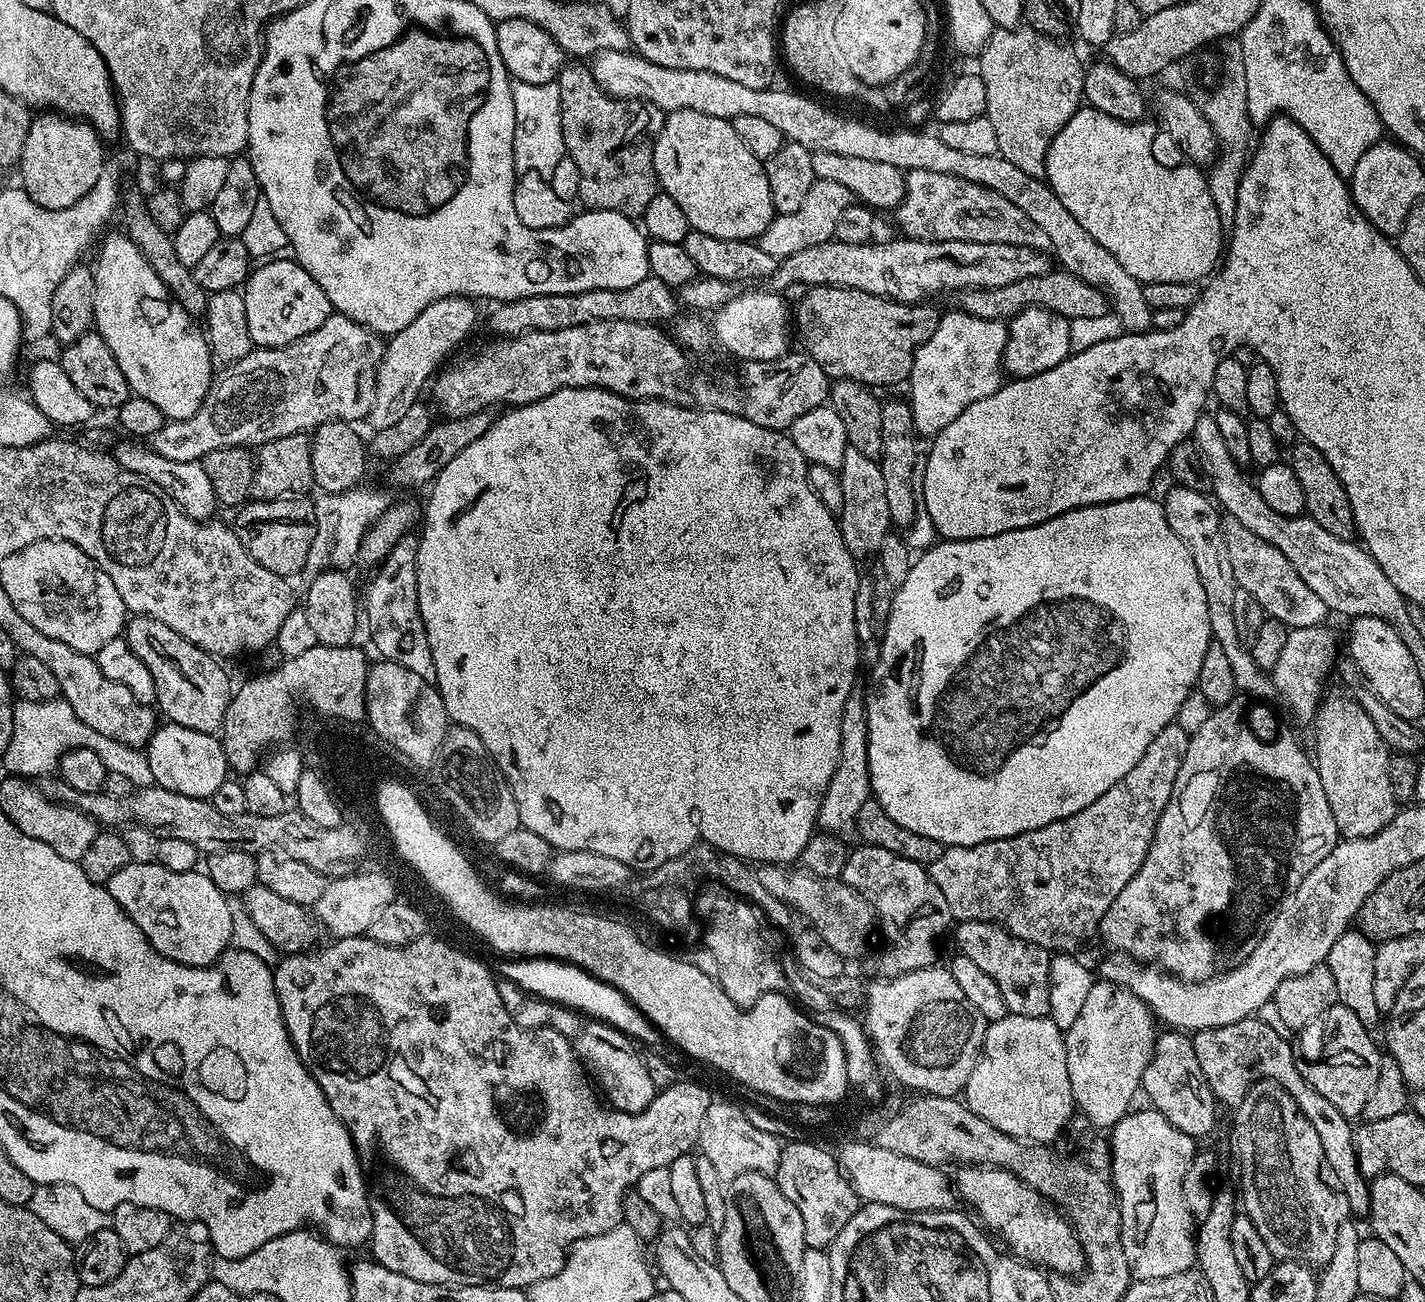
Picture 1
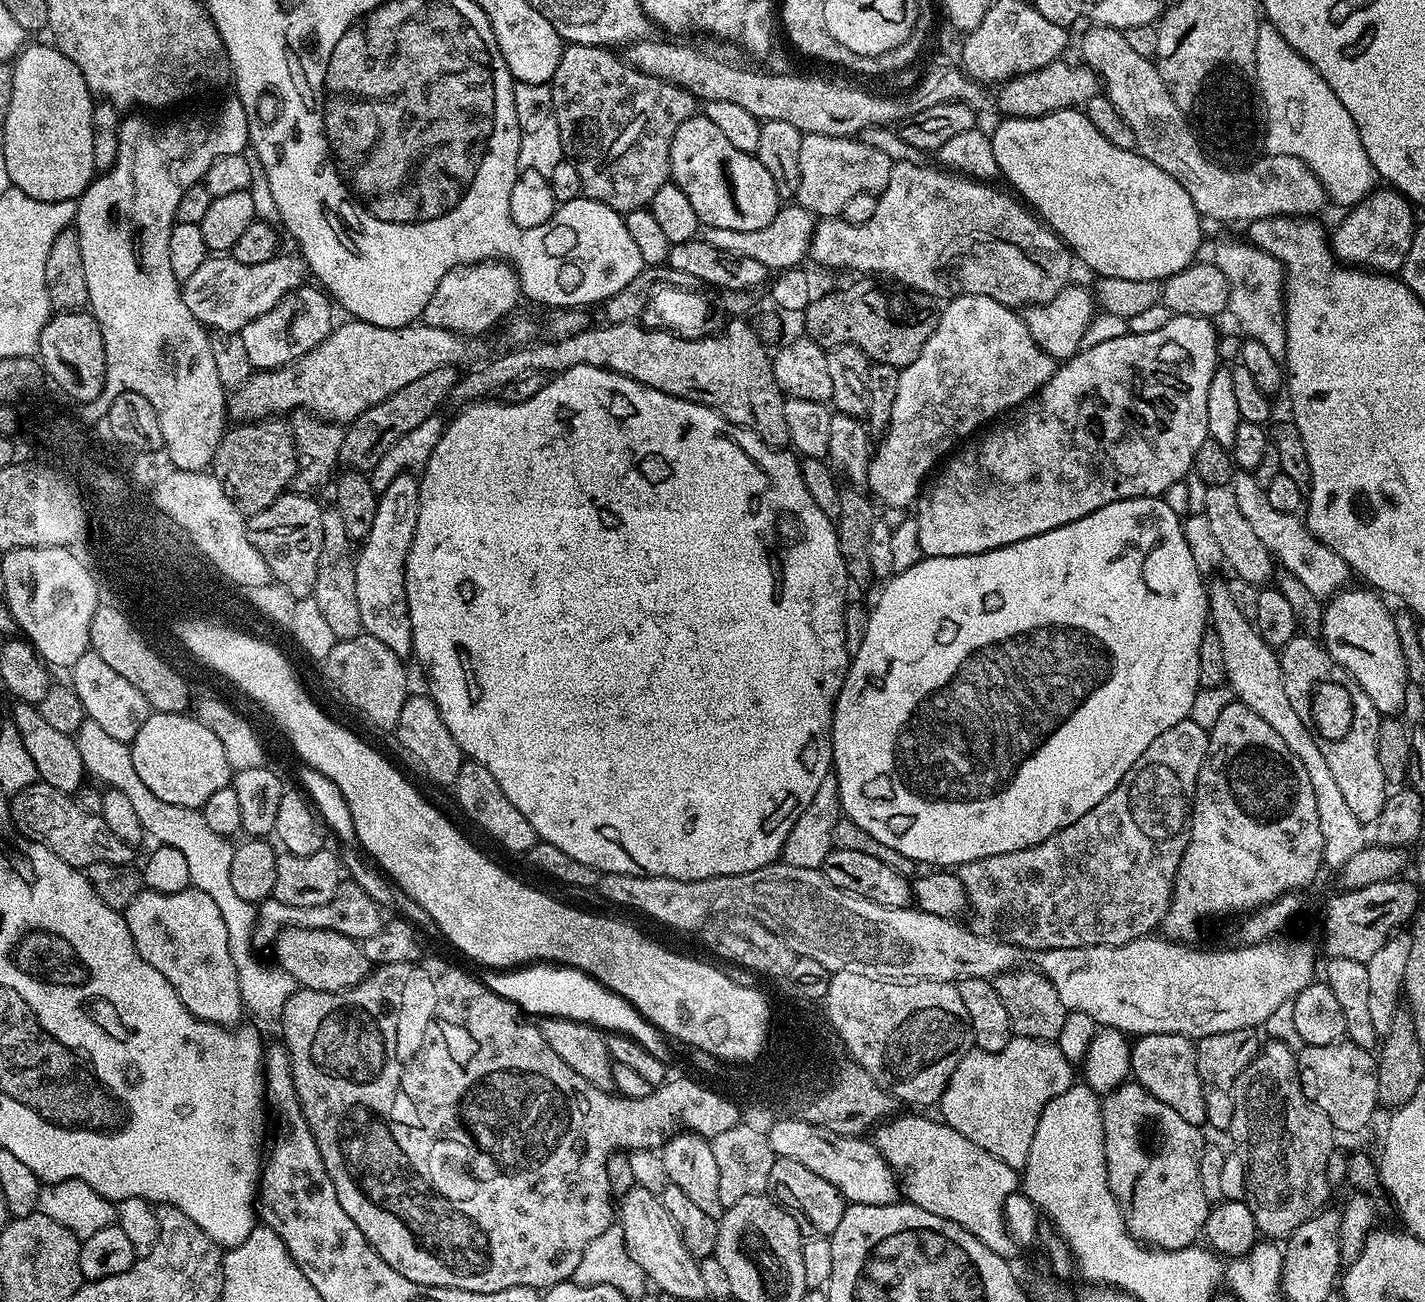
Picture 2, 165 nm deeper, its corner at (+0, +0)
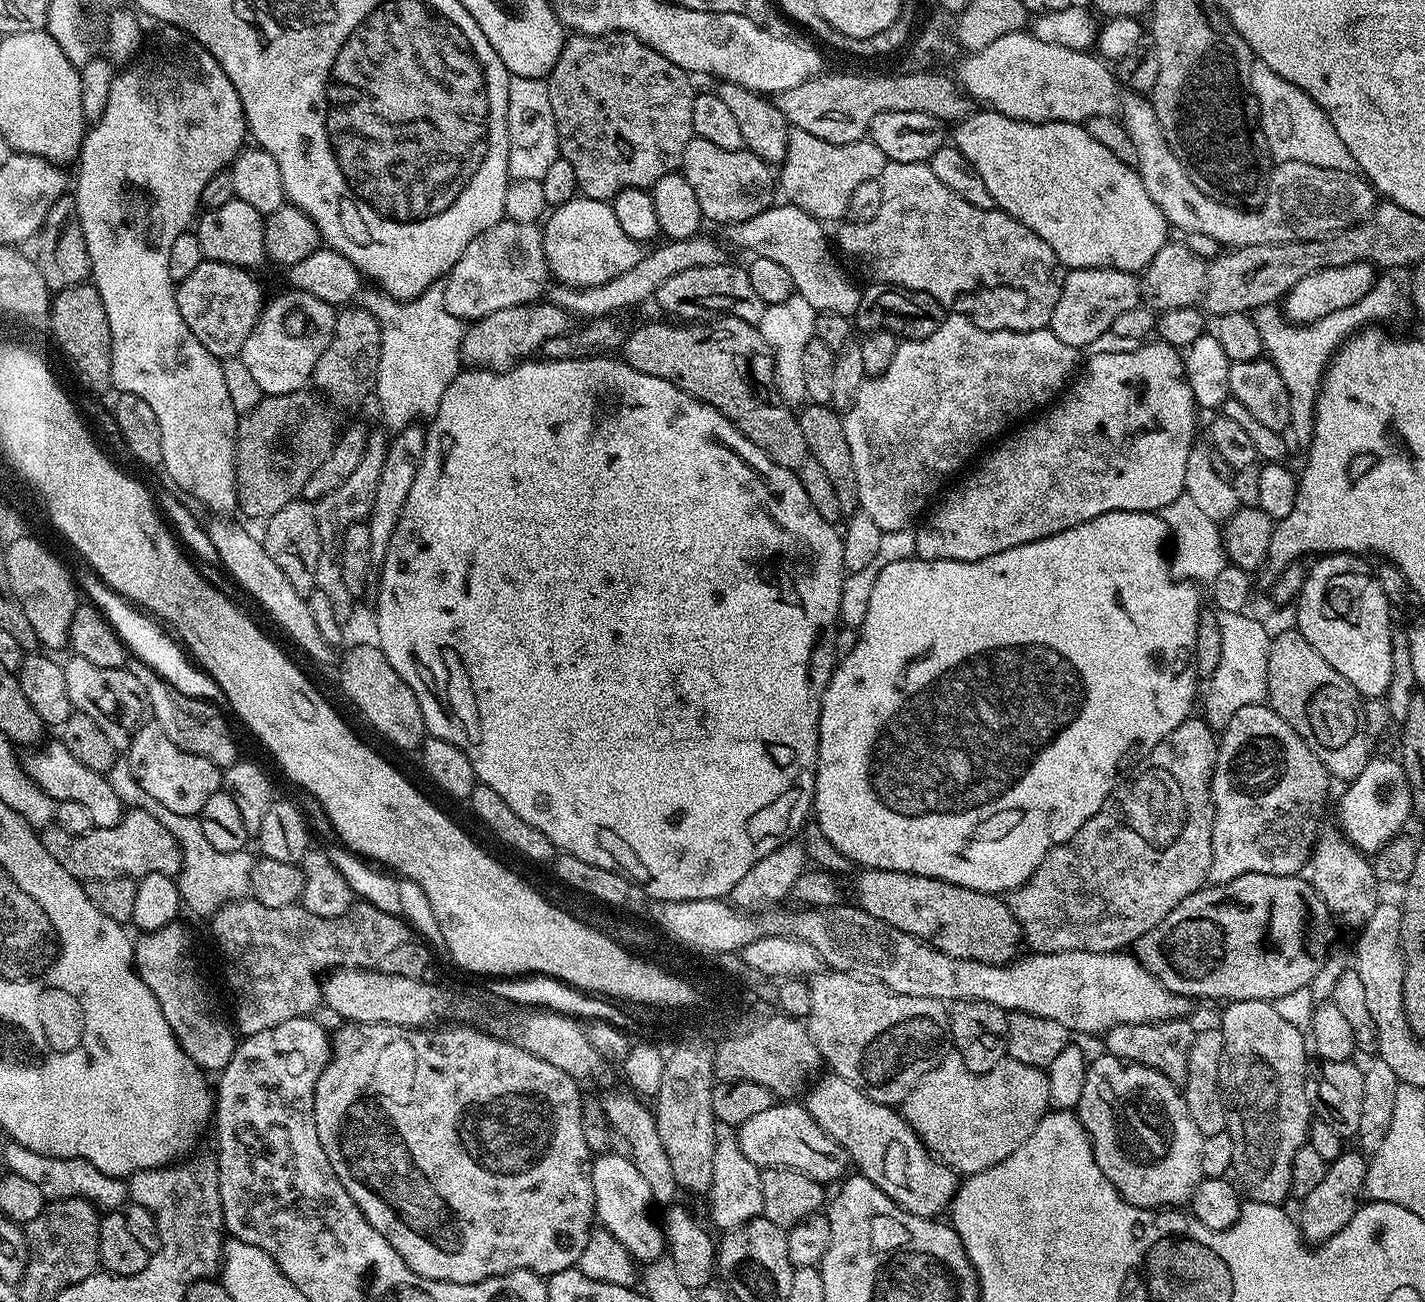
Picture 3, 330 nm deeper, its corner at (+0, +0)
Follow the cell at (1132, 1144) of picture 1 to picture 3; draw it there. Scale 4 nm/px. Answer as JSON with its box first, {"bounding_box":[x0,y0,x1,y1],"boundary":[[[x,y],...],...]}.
{"bounding_box":[1078,1054,1204,1210],"boundary":[[[1101,1054],[1088,1065],[1078,1115],[1088,1132],[1098,1170],[1102,1170],[1106,1178],[1110,1178],[1122,1199],[1136,1208],[1157,1210],[1184,1206],[1191,1201],[1194,1190],[1202,1179],[1204,1137],[1200,1135],[1198,1126],[1190,1122],[1181,1089],[1170,1078],[1141,1064],[1131,1064],[1128,1060],[1119,1060],[1117,1056]]]}

